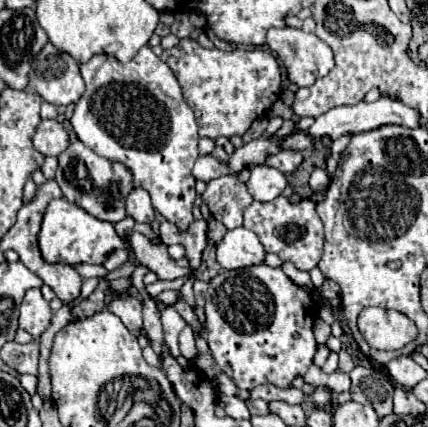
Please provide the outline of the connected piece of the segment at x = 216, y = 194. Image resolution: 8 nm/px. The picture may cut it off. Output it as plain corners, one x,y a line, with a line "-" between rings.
234,175
234,185
208,185
204,195
202,195
204,203
210,207
212,215
224,223
226,229
236,229
242,225
242,211
252,203
252,195
246,191
246,185
238,181
238,177

